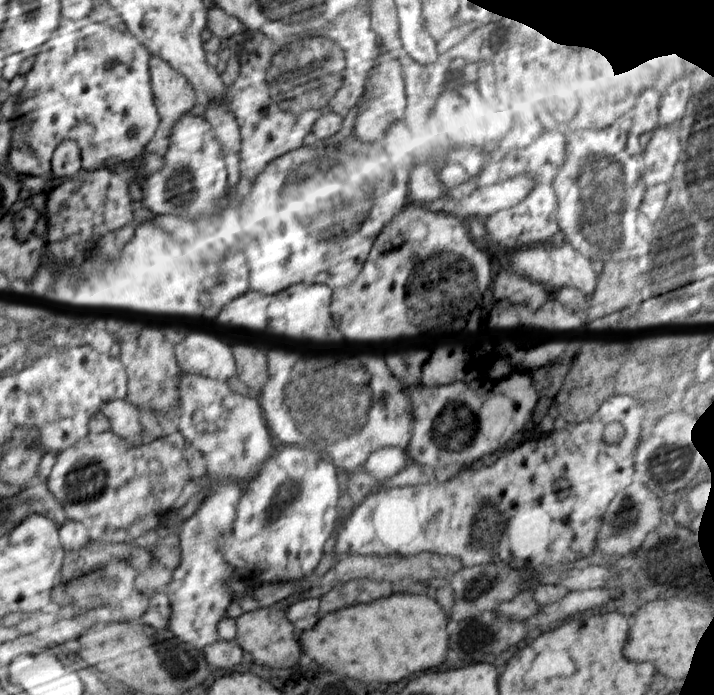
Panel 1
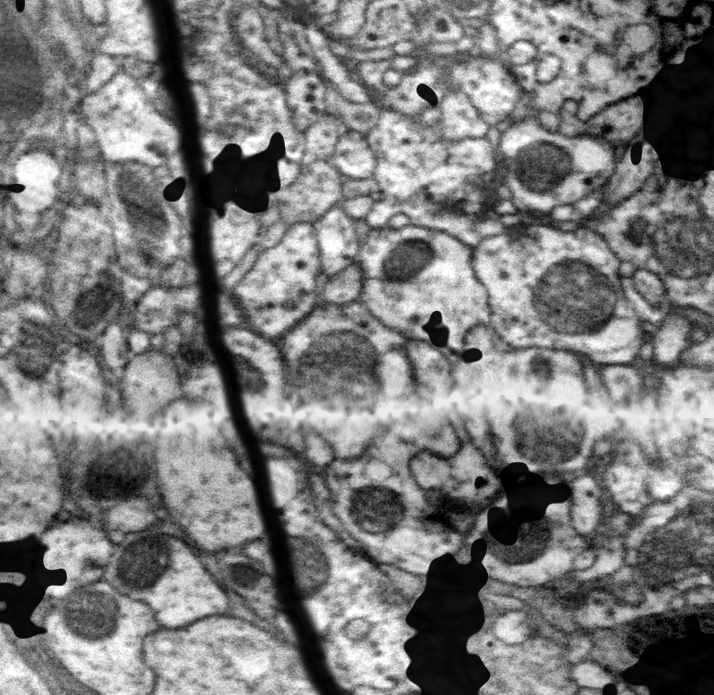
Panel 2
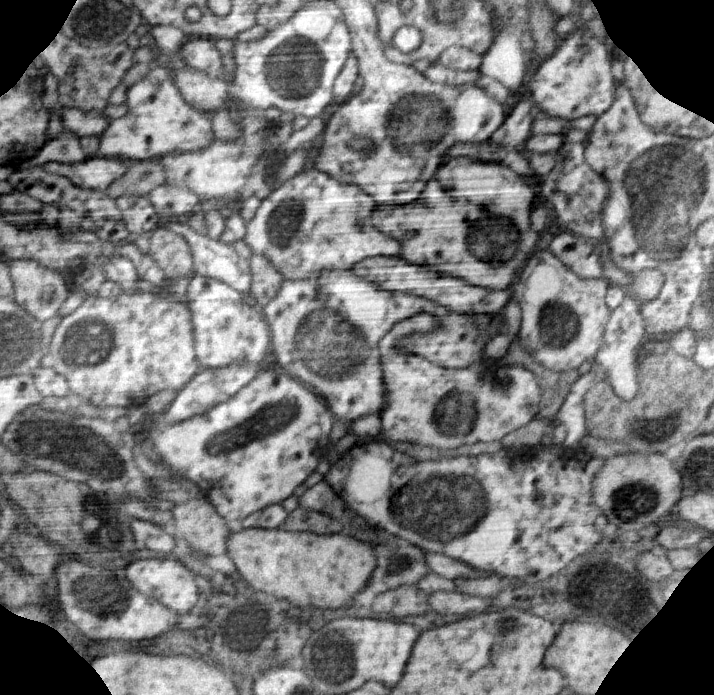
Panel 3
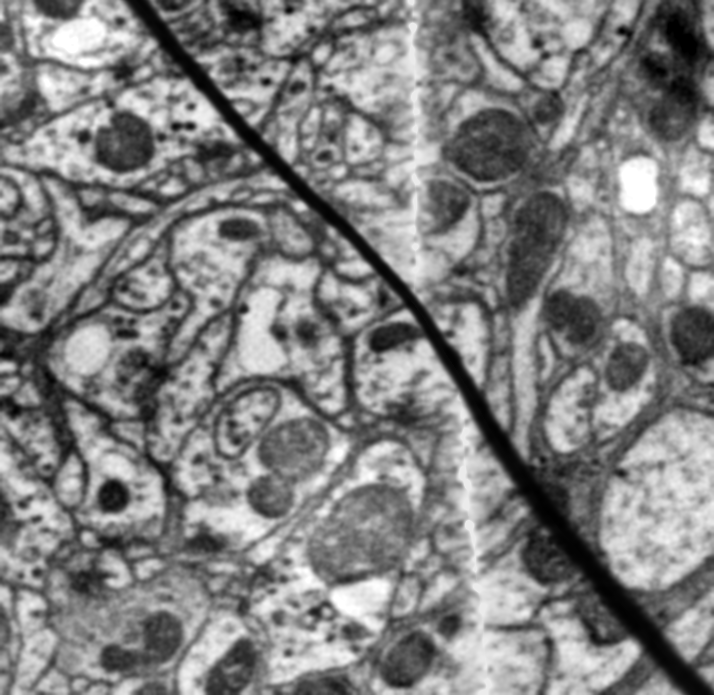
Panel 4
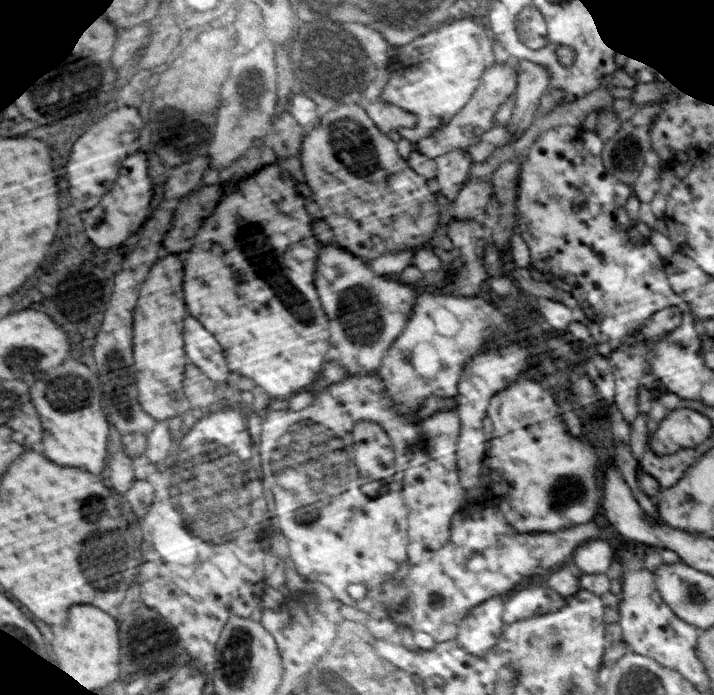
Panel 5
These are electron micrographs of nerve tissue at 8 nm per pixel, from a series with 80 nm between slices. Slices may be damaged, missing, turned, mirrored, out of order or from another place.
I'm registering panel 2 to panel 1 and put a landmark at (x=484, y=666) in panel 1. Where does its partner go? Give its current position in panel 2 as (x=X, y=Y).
(x=220, y=602)

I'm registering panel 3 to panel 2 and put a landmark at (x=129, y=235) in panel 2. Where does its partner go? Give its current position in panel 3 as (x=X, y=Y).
(x=76, y=469)

